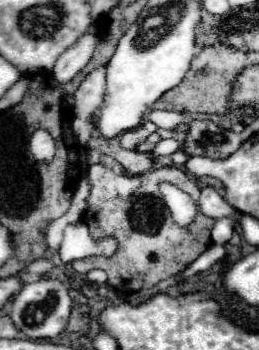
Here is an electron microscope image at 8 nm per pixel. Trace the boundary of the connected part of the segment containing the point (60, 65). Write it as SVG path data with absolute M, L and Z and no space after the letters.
M88 32L84 34L72 48L68 48L58 60L56 60L56 66L52 70L52 76L58 84L66 84L70 82L86 64L88 60L92 58L94 54L94 46L96 46L98 38Z

